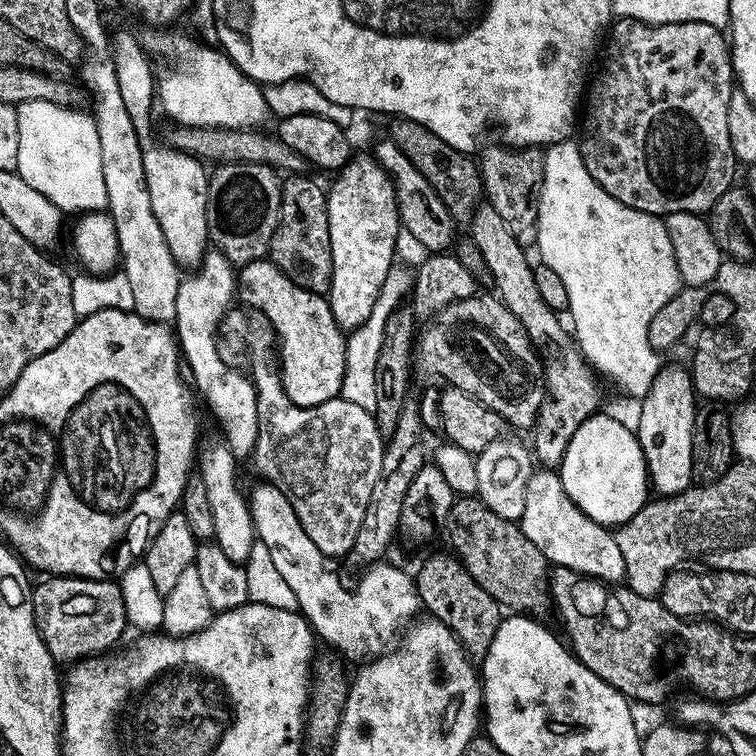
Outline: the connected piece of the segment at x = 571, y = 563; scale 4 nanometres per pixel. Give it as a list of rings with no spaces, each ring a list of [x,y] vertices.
[[[533,471],[530,482],[526,486],[526,510],[522,510],[522,518],[518,521],[520,529],[542,550],[542,554],[553,564],[574,570],[581,577],[601,582],[624,580],[624,563],[622,550],[618,550],[615,535],[609,529],[596,524],[574,502],[570,502],[570,494],[560,481],[559,471]]]

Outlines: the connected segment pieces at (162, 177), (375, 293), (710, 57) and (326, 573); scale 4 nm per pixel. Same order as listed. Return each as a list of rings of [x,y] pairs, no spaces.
[[[139,136],[141,145],[146,146],[143,152],[143,173],[147,178],[147,190],[150,193],[150,204],[154,216],[162,227],[162,234],[166,237],[166,244],[170,248],[174,260],[182,270],[194,270],[200,264],[208,248],[208,170],[203,161],[186,155],[167,146],[150,146],[152,136]]]
[[[353,155],[352,159],[335,173],[336,181],[332,189],[327,189],[328,225],[330,226],[330,254],[332,255],[332,281],[326,293],[330,310],[334,314],[336,324],[345,333],[351,334],[356,328],[370,318],[370,310],[374,310],[374,302],[378,302],[382,286],[388,275],[392,273],[396,256],[396,239],[402,236],[400,215],[396,191],[388,169],[383,168],[375,155]]]
[[[620,18],[611,25],[606,48],[607,44],[608,53],[604,56],[604,65],[601,66],[597,76],[595,73],[591,77],[590,87],[586,92],[586,107],[582,112],[584,133],[581,134],[580,140],[578,139],[578,147],[586,162],[586,170],[590,170],[590,174],[596,179],[598,186],[606,190],[606,194],[618,198],[618,202],[634,210],[649,212],[652,216],[658,217],[663,217],[669,212],[711,213],[714,202],[722,198],[727,188],[733,187],[735,180],[732,179],[736,176],[736,168],[738,169],[736,155],[730,146],[730,133],[726,130],[726,106],[730,106],[730,94],[734,91],[734,73],[730,44],[725,33],[706,22],[683,20],[677,24],[643,24],[640,20]]]
[[[259,483],[246,496],[256,538],[266,546],[266,550],[270,550],[274,567],[282,573],[290,590],[294,590],[300,615],[308,621],[313,633],[319,639],[321,636],[328,643],[325,645],[345,661],[367,662],[383,656],[397,643],[402,629],[417,615],[415,612],[421,611],[415,579],[389,562],[377,562],[365,571],[368,573],[351,592],[340,581],[337,561],[322,554],[322,550],[310,542],[310,534],[302,530],[302,522],[298,522],[298,514],[294,514],[294,506],[290,506],[286,494],[282,494],[274,483]]]

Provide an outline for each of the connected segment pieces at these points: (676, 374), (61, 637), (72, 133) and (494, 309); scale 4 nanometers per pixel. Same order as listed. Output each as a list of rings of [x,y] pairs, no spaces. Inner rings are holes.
[[[665,363],[639,404],[640,417],[634,423],[634,431],[646,458],[651,491],[660,498],[677,496],[694,484],[692,435],[698,397],[692,386],[691,371],[687,367],[679,368],[676,364]]]
[[[53,575],[33,587],[36,625],[57,665],[71,666],[85,658],[96,658],[99,652],[114,647],[124,628],[129,627],[124,596],[119,583],[112,582],[108,578],[85,580],[78,576]]]
[[[27,100],[21,104],[15,105],[18,118],[18,164],[16,171],[19,172],[21,178],[26,182],[30,182],[30,186],[34,186],[34,190],[38,190],[38,194],[46,194],[46,198],[50,198],[50,202],[54,202],[54,206],[60,208],[61,213],[76,212],[75,214],[83,214],[87,212],[103,212],[107,209],[108,199],[106,198],[106,178],[102,178],[102,146],[98,142],[98,130],[96,129],[95,119],[91,115],[88,116],[76,106],[65,106],[55,104],[54,102],[46,102],[45,100]]]
[[[477,294],[454,302],[427,321],[424,329],[419,329],[418,343],[414,348],[414,360],[424,372],[441,376],[453,388],[460,388],[477,396],[490,410],[504,419],[505,425],[531,429],[540,413],[540,403],[544,400],[544,374],[542,357],[531,338],[526,334],[522,322],[510,314],[510,310],[495,295]]]

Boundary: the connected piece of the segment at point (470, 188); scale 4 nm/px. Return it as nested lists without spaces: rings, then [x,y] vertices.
[[[396,118],[391,123],[390,139],[396,143],[398,150],[406,154],[406,158],[410,158],[410,162],[422,174],[422,178],[426,178],[426,182],[430,182],[436,188],[446,210],[450,210],[457,225],[471,225],[474,214],[482,203],[482,185],[477,161],[467,152],[454,150],[454,146],[442,142],[442,138],[434,134],[434,130],[426,130],[426,126],[418,122]]]

